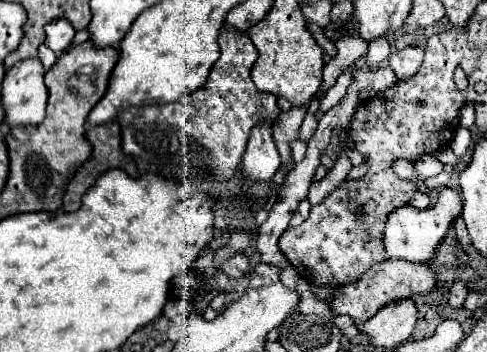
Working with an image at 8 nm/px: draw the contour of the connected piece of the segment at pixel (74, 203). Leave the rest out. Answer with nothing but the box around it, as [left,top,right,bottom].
[63,121,139,211]

